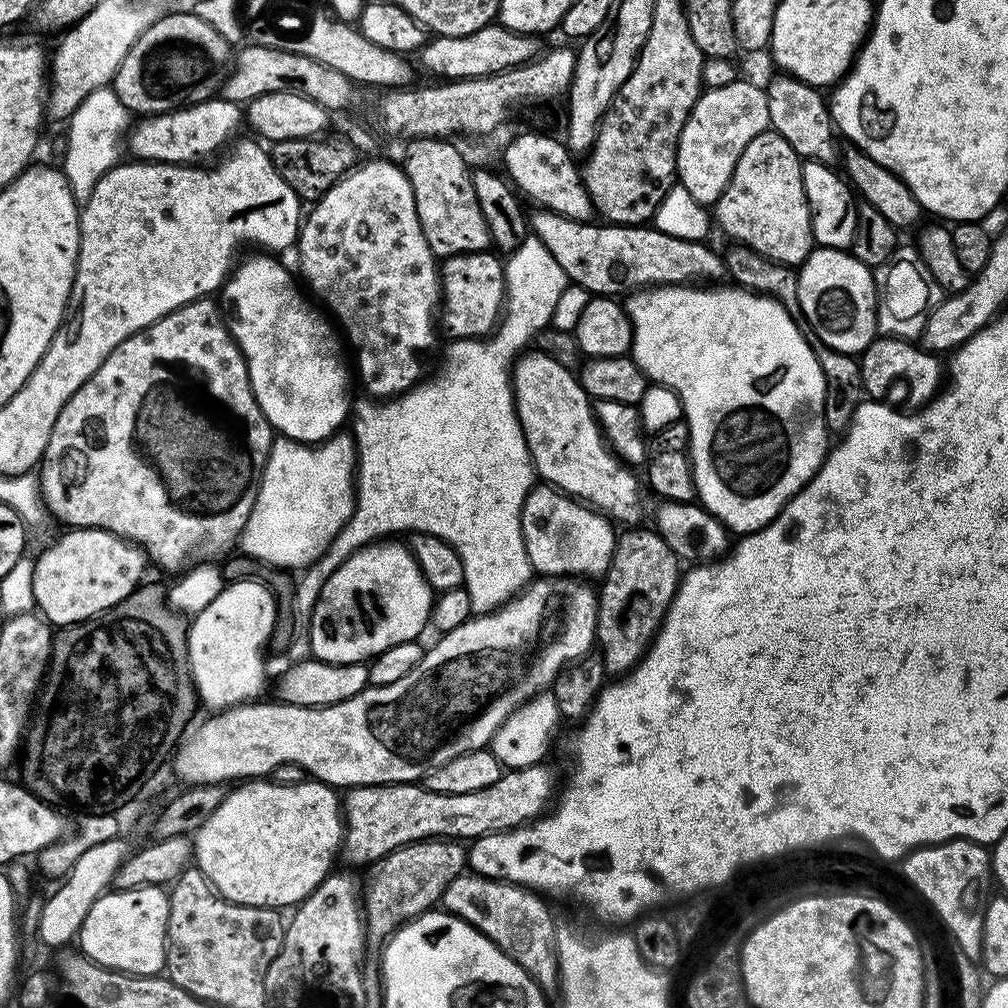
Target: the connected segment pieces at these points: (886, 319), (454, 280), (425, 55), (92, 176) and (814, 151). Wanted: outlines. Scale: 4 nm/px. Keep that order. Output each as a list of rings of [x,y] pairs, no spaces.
[[[897,247],[896,253],[874,272],[876,281],[876,327],[893,338],[916,338],[923,333],[928,314],[940,303],[942,289],[934,282],[934,274],[926,270],[915,247]]]
[[[495,251],[463,252],[447,257],[439,265],[442,303],[438,309],[438,324],[458,340],[475,340],[487,336],[500,322],[504,307],[504,266]]]
[[[493,22],[482,30],[474,30],[474,34],[465,36],[436,36],[429,39],[424,47],[419,49],[419,67],[433,72],[433,77],[449,80],[471,80],[474,76],[493,76],[505,72],[507,68],[517,68],[530,64],[541,55],[542,47],[535,35],[522,32],[512,32]]]
[[[99,88],[90,94],[69,116],[66,130],[66,150],[62,155],[62,171],[68,180],[77,203],[85,204],[94,186],[118,161],[126,133],[130,128],[130,113],[111,88]]]
[[[776,74],[776,77],[769,84],[766,84],[764,93],[766,94],[766,110],[770,110],[768,122],[771,131],[777,132],[782,138],[786,138],[786,142],[790,142],[790,146],[801,158],[821,160],[826,165],[831,165],[835,156],[837,159],[838,148],[836,152],[835,144],[836,140],[838,141],[838,132],[832,123],[829,101],[821,89],[814,87],[813,84],[802,82],[793,76]]]

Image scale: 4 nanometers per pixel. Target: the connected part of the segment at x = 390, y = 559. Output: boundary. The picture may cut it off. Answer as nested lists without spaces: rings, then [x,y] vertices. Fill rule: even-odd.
[[[373,542],[353,552],[322,586],[322,594],[314,606],[310,626],[312,656],[323,664],[359,664],[380,656],[390,646],[410,642],[419,637],[419,632],[429,627],[432,614],[434,590],[418,566],[411,547],[392,542]]]

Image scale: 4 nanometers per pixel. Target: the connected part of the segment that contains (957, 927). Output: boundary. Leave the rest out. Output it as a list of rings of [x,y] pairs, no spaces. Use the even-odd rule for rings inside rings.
[[[946,840],[937,849],[912,857],[908,861],[908,875],[944,913],[944,919],[952,926],[949,934],[953,941],[956,940],[955,947],[973,958],[979,957],[986,944],[984,906],[989,895],[988,883],[991,885],[994,880],[989,849],[973,840]]]

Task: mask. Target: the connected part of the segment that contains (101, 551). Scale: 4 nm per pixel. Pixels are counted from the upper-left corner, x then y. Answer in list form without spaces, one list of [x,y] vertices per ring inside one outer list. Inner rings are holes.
[[[73,528],[65,533],[34,560],[35,607],[53,626],[77,624],[100,615],[124,601],[145,579],[145,553],[123,536],[101,528]]]

